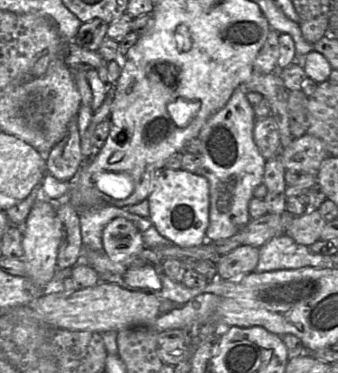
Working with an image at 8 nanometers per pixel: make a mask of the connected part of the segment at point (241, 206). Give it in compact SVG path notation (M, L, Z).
M246 84L232 94L226 105L215 112L201 128L201 166L197 174L209 182L209 226L205 236L208 241L228 239L250 220L248 205L253 192L263 182L265 161L254 138L255 113L247 99Z

